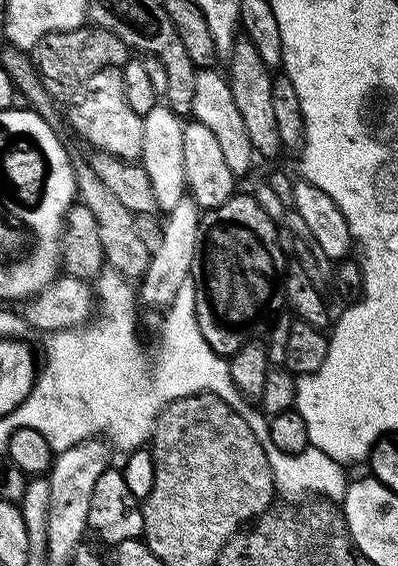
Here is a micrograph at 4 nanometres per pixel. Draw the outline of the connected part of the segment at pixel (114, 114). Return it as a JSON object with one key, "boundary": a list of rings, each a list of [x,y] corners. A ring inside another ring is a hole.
{"boundary":[[[119,68],[98,71],[85,82],[78,96],[72,109],[72,125],[92,144],[91,148],[123,161],[135,162],[142,151],[144,119],[133,111],[126,99],[123,72]]]}

